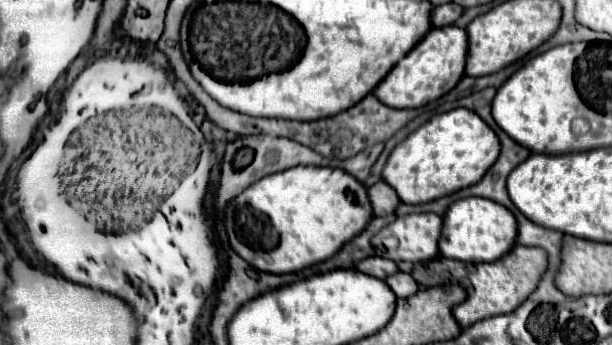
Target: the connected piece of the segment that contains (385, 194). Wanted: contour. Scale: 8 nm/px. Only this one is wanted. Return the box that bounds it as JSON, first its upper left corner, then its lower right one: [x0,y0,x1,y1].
[368,181,400,215]

